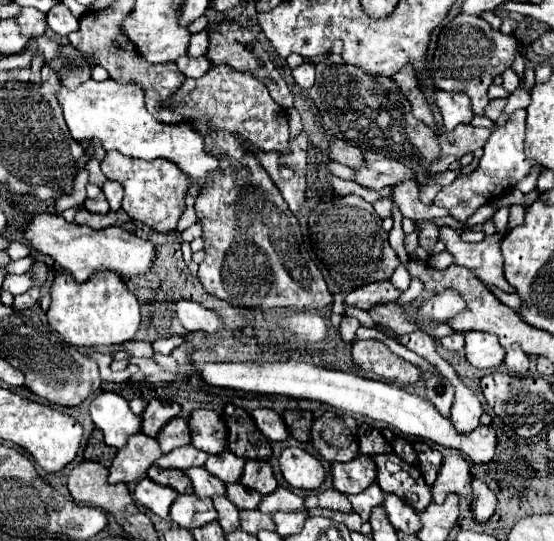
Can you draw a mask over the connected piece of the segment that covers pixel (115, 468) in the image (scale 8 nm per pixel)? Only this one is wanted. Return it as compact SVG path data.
M142 432L128 438L128 444L118 450L112 466L110 466L110 484L118 482L136 482L146 476L146 470L162 456L162 450L156 438L150 438Z

